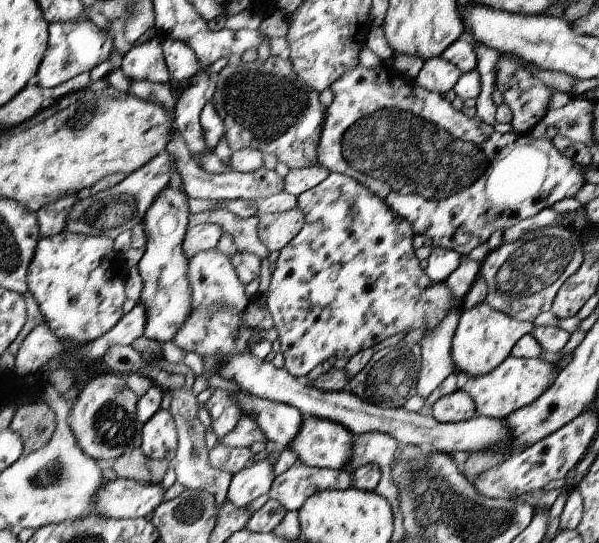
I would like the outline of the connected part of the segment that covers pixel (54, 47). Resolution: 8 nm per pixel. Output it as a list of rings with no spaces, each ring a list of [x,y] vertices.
[[[87,17],[49,23],[49,46],[34,81],[41,88],[58,87],[74,76],[90,73],[95,66],[110,58],[113,49],[112,34],[99,28]]]

